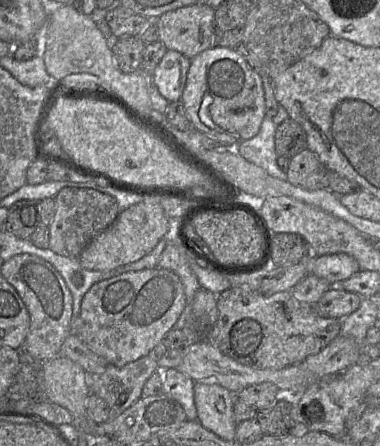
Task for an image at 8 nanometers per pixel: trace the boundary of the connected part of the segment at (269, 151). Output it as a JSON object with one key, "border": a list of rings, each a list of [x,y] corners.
{"border":[[[264,116],[260,130],[253,138],[243,141],[234,150],[248,162],[264,169],[270,176],[287,181],[286,172],[277,165],[274,135],[277,126]]]}

